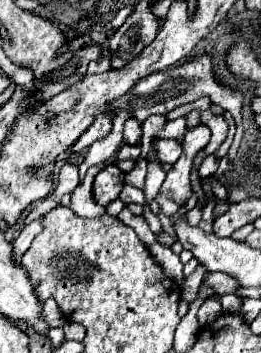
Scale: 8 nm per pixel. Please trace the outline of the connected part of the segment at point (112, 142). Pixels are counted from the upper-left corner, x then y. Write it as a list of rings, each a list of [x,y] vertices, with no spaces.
[[[198,57],[196,61],[190,61],[190,63],[184,63],[180,67],[172,67],[172,69],[164,69],[164,71],[158,71],[158,73],[152,73],[144,79],[140,79],[124,97],[118,97],[114,99],[108,107],[106,107],[106,115],[110,115],[112,119],[112,133],[102,139],[102,141],[96,141],[94,145],[88,147],[88,153],[86,153],[86,159],[84,163],[80,165],[80,179],[84,177],[84,173],[92,167],[92,165],[98,165],[102,161],[106,161],[120,145],[122,141],[122,129],[124,129],[124,123],[126,119],[136,119],[138,123],[144,123],[150,115],[166,115],[170,113],[172,109],[180,107],[180,105],[186,105],[186,103],[192,103],[196,101],[198,97],[202,95],[208,95],[212,97],[212,101],[222,107],[224,111],[228,111],[232,117],[234,117],[234,123],[236,125],[236,133],[233,139],[233,143],[228,151],[228,158],[234,164],[237,158],[238,149],[243,138],[243,118],[242,113],[238,113],[238,109],[242,107],[242,93],[238,91],[230,91],[228,87],[222,87],[216,83],[214,75],[212,75],[212,63],[210,63],[210,57]]]

